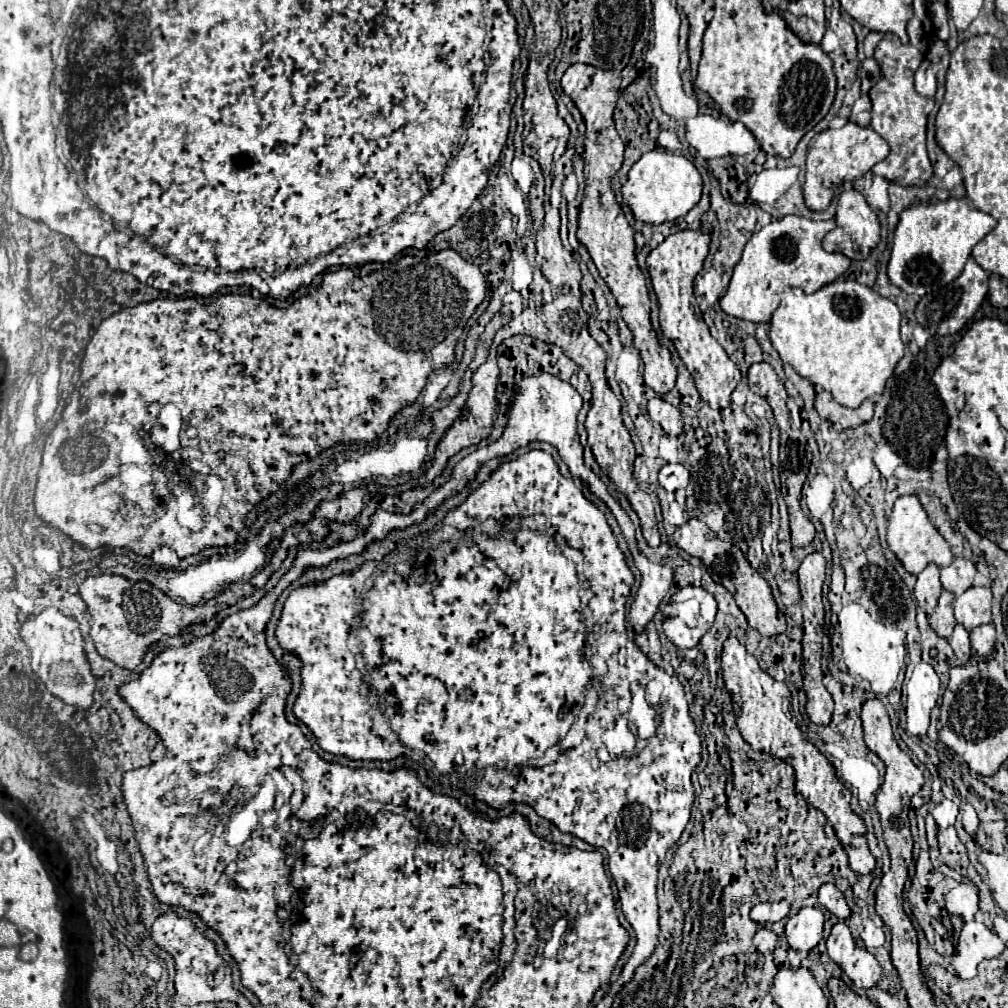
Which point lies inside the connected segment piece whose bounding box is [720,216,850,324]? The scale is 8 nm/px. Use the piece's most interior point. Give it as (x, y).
(788, 253)

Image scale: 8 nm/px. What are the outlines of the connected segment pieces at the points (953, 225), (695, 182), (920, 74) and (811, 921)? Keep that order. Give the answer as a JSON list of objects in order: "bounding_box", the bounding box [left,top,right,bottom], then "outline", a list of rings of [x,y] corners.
[{"bounding_box":[888,198,996,296],"outline":[[[966,198],[910,206],[900,214],[900,222],[894,232],[892,256],[888,262],[892,284],[916,296],[924,296],[938,286],[950,284],[962,274],[972,248],[994,226],[996,220],[990,214],[972,208]]]},{"bounding_box":[622,152,702,224],"outline":[[[646,152],[628,172],[626,182],[622,184],[622,198],[630,206],[636,220],[648,224],[674,222],[680,216],[686,216],[700,200],[702,178],[696,166],[680,154],[670,152]]]},{"bounding_box":[916,58,936,98],"outline":[[[924,58],[920,68],[916,70],[916,92],[924,94],[924,96],[930,96],[930,98],[936,92],[936,72],[934,72],[928,58]]]},{"bounding_box":[786,908,824,952],"outline":[[[802,908],[786,924],[786,940],[790,948],[808,952],[822,940],[824,914],[820,908]]]}]

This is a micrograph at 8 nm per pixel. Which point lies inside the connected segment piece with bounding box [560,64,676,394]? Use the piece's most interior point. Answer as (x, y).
(602, 228)

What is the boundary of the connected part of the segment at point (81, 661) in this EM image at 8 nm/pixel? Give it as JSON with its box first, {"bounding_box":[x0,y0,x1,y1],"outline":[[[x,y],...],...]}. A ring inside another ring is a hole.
{"bounding_box":[22,608,96,710],"outline":[[[46,608],[34,620],[24,622],[22,640],[30,650],[32,670],[44,682],[46,690],[70,706],[88,710],[94,702],[92,694],[96,690],[96,676],[92,674],[92,668],[84,654],[78,622],[70,616],[60,614],[56,608]]]}

